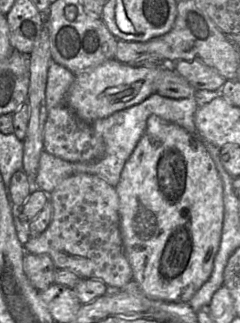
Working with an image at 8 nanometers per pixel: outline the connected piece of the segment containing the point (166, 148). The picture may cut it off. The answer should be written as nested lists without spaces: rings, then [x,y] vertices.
[[[152,114],[114,187],[119,197],[120,233],[133,281],[154,300],[189,303],[209,279],[218,252],[224,218],[223,185],[215,163],[199,136]]]

